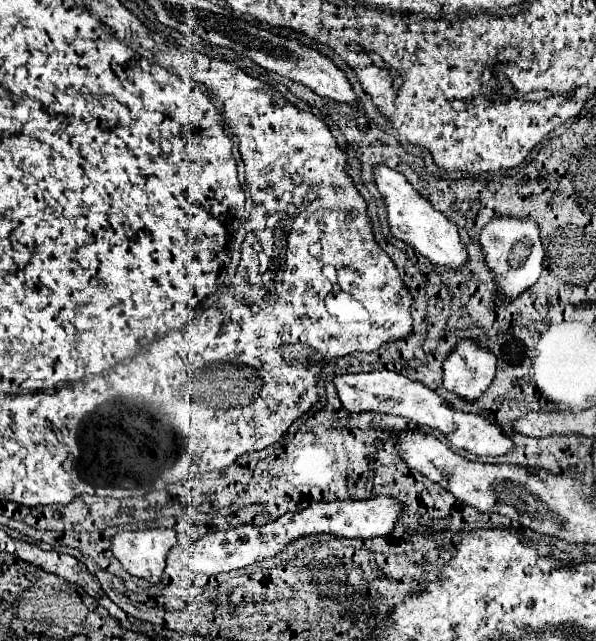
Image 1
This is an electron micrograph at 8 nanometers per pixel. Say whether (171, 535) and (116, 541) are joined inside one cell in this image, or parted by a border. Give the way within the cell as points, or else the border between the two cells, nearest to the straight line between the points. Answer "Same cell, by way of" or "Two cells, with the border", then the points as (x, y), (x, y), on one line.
Same cell, by way of (151, 553), (121, 546)

